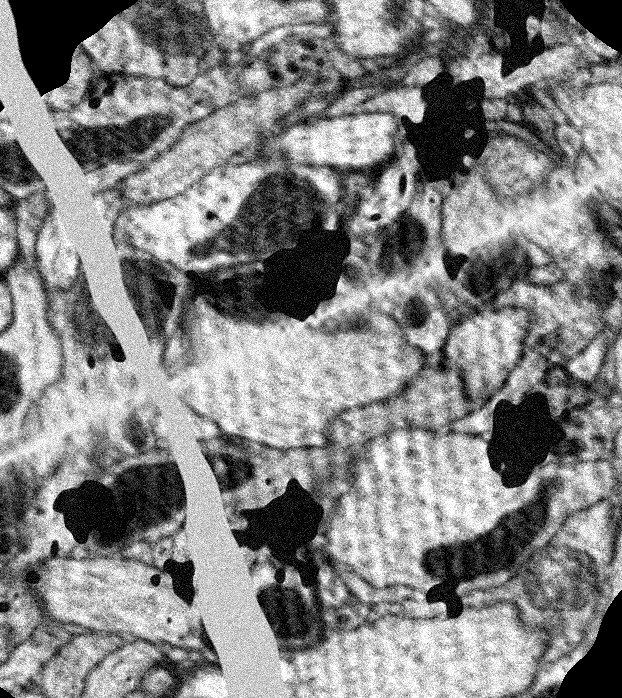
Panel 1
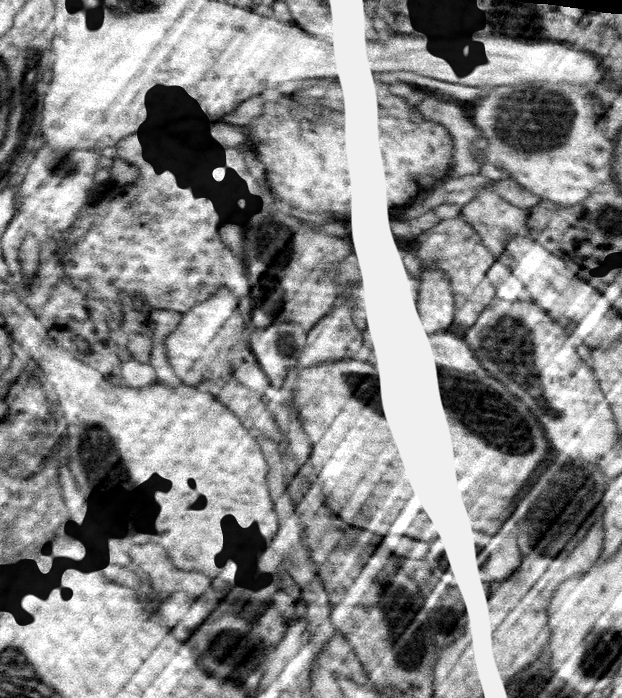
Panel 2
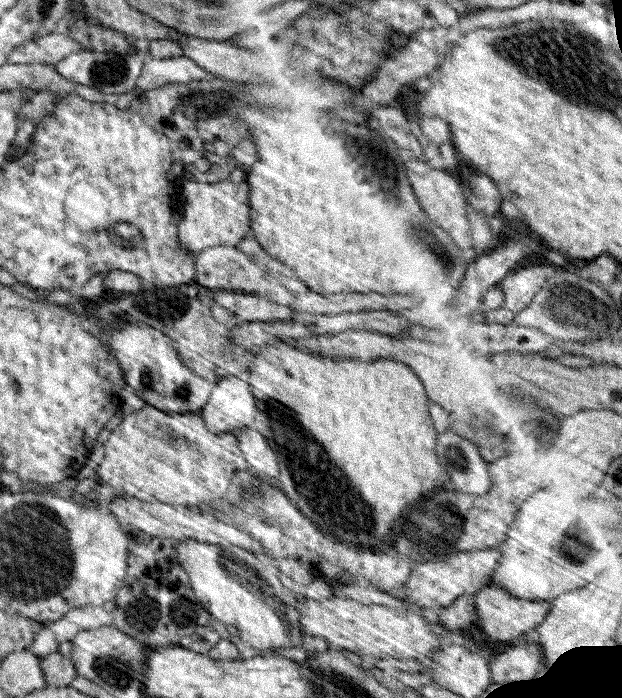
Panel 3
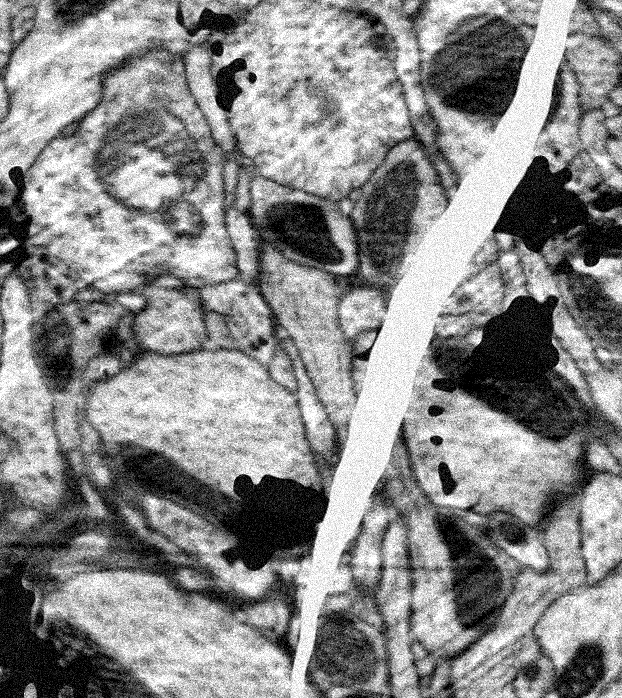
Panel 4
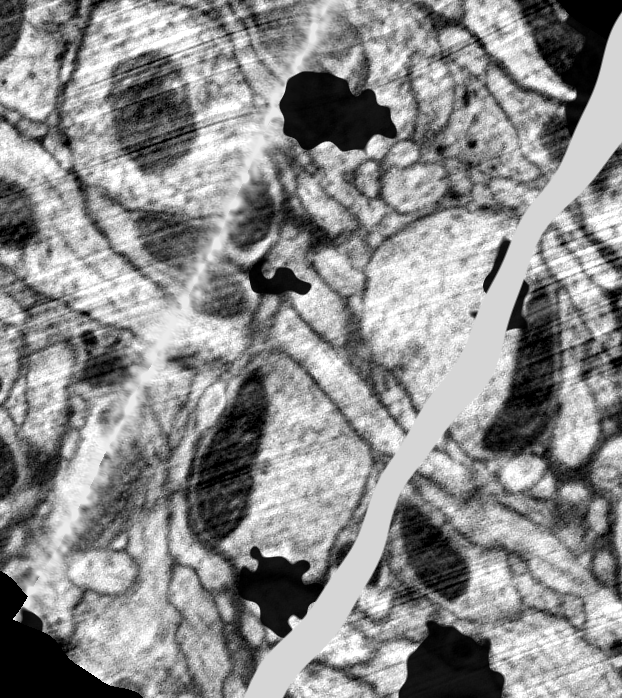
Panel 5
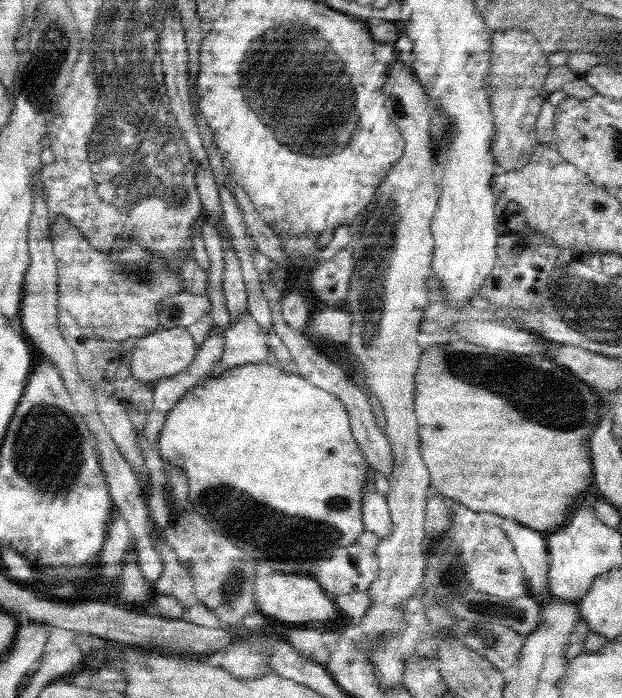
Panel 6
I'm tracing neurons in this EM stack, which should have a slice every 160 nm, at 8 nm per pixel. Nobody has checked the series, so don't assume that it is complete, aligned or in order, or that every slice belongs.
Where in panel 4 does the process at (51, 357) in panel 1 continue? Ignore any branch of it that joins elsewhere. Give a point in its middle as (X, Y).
(590, 637)

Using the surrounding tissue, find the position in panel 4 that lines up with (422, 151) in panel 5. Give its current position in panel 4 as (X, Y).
(127, 308)

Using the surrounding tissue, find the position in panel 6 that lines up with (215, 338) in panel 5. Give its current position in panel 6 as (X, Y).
(415, 292)

